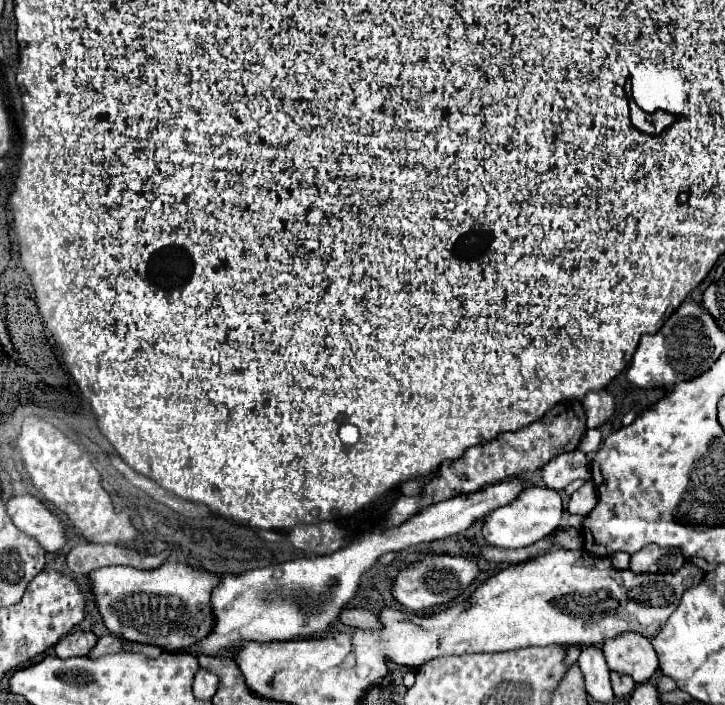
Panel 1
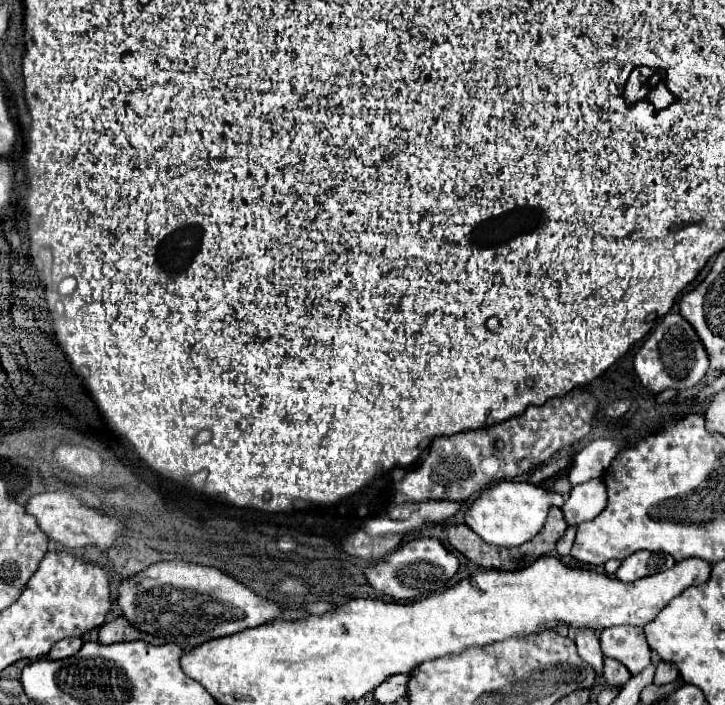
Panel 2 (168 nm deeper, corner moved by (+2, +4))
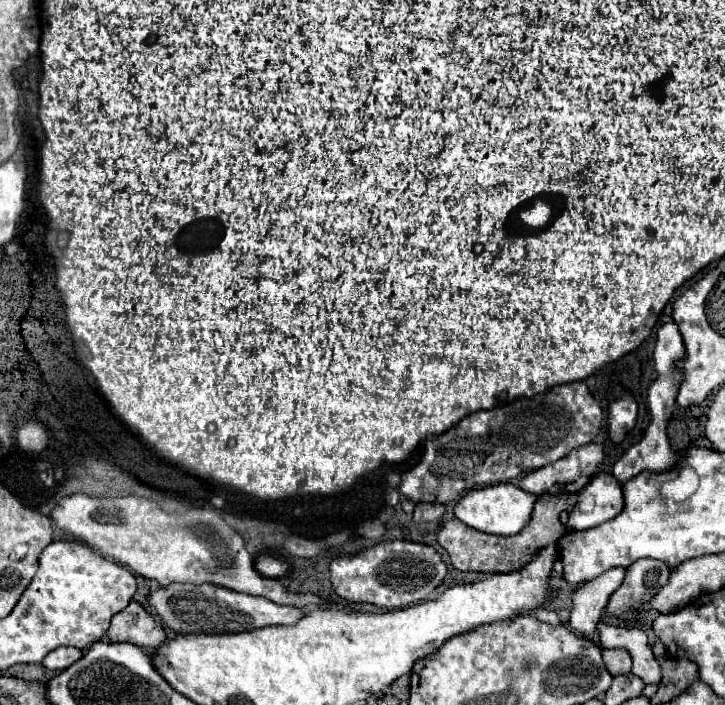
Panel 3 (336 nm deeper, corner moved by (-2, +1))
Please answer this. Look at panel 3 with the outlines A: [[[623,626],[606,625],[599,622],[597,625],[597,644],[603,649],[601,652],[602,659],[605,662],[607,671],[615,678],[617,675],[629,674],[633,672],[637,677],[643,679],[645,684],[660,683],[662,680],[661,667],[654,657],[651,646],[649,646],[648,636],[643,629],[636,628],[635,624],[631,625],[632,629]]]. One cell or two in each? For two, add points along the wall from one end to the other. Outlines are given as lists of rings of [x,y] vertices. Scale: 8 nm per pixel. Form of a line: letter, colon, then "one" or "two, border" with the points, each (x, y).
A: two, border (603, 649), (623, 649), (629, 655), (632, 671)

